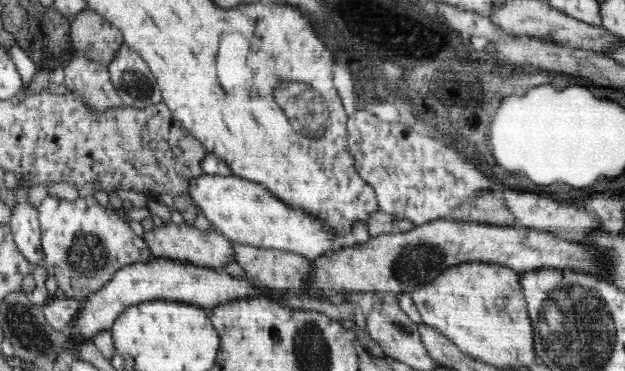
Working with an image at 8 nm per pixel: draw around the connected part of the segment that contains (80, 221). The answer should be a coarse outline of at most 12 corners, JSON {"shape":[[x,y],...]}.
{"shape":[[94,196],[37,210],[47,275],[86,301],[153,258]]}

